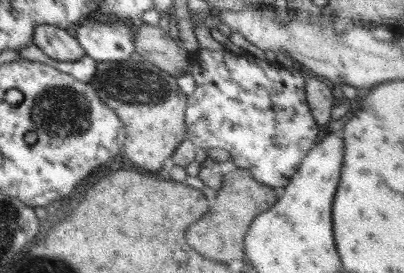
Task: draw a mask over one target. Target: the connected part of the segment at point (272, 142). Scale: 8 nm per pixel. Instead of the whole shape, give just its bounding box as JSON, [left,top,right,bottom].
[185,49,321,191]

